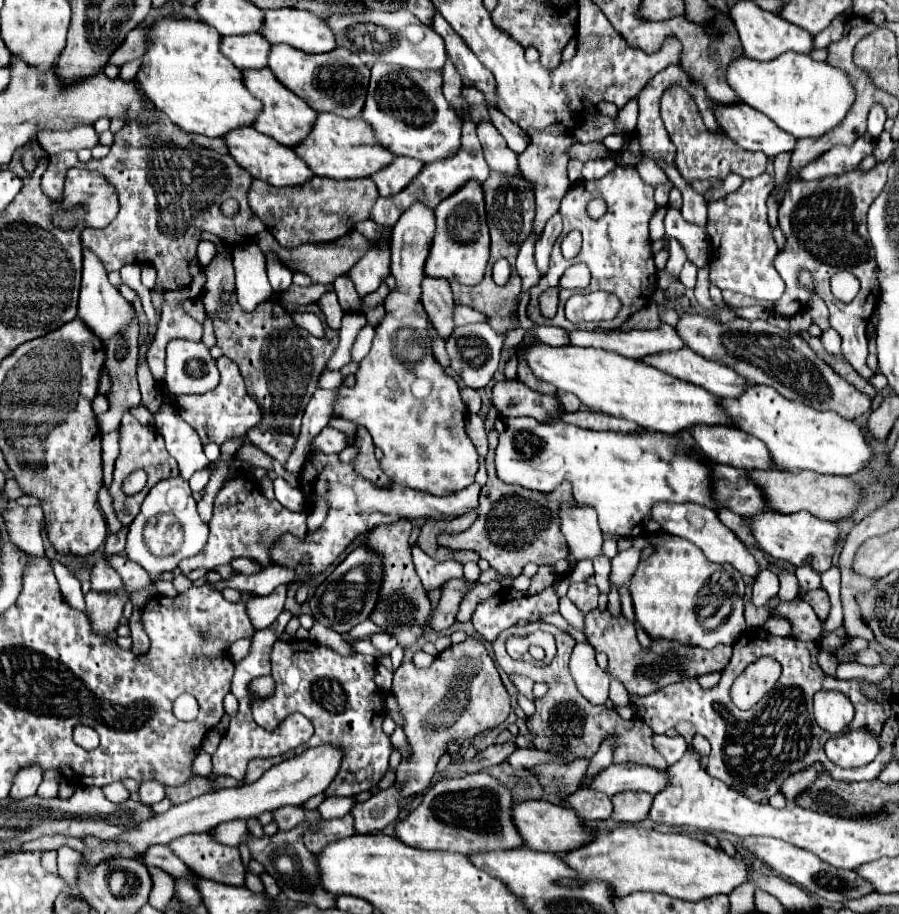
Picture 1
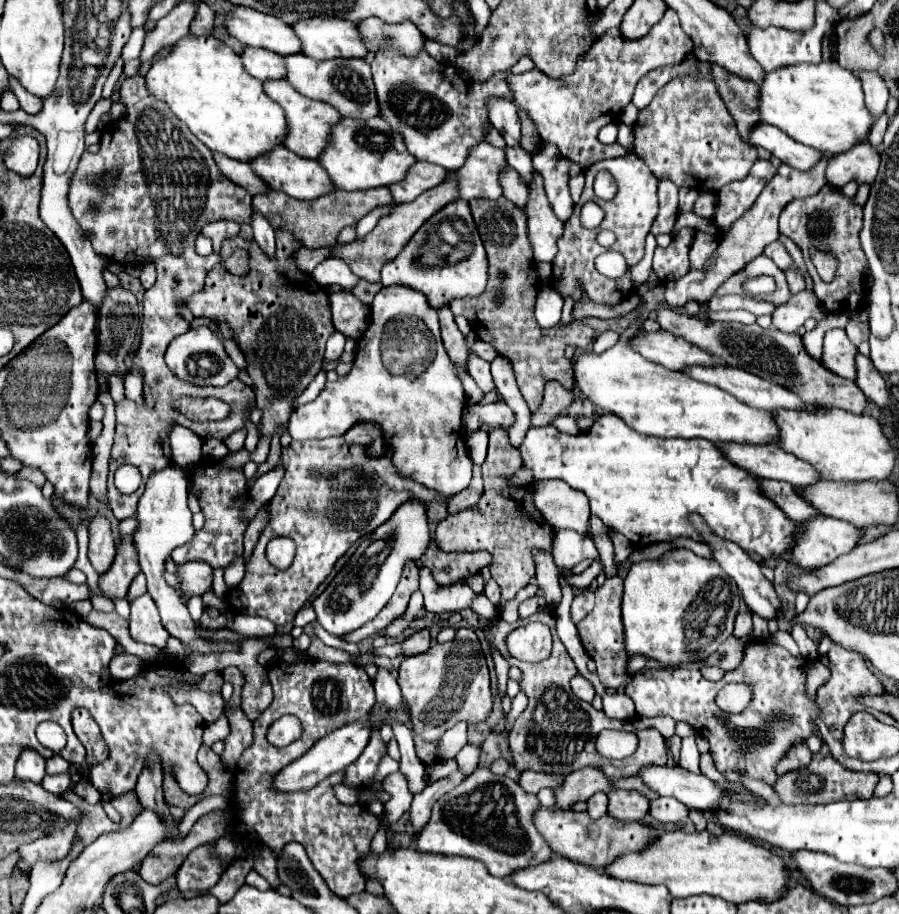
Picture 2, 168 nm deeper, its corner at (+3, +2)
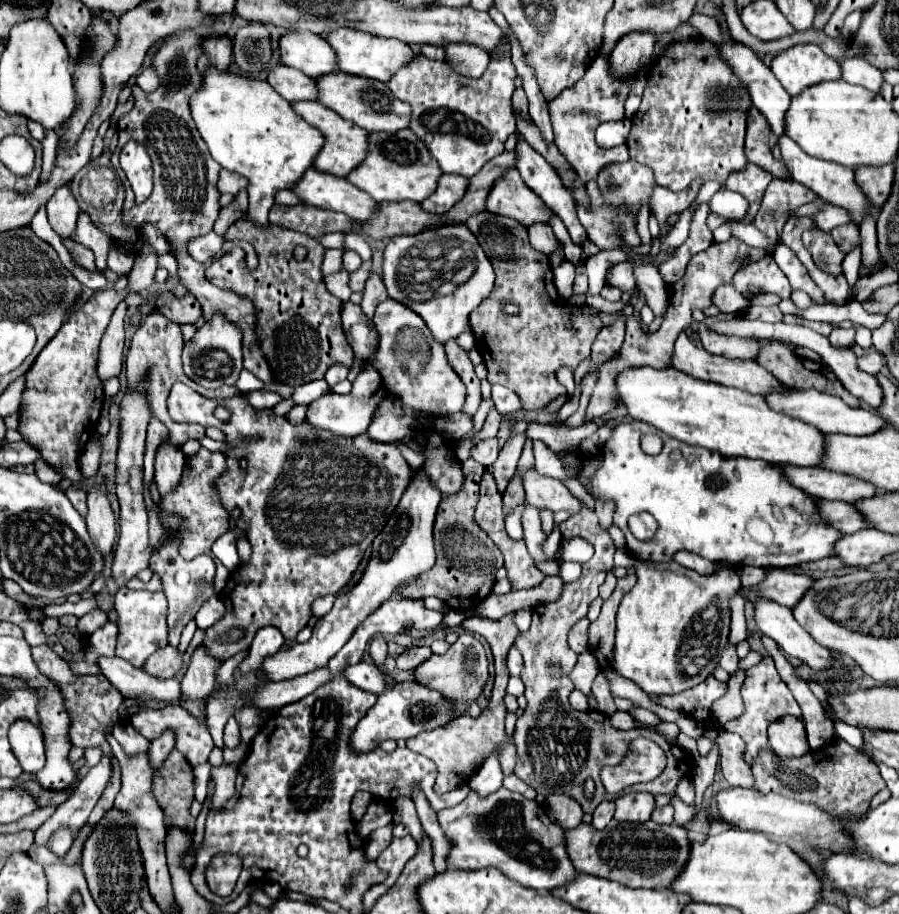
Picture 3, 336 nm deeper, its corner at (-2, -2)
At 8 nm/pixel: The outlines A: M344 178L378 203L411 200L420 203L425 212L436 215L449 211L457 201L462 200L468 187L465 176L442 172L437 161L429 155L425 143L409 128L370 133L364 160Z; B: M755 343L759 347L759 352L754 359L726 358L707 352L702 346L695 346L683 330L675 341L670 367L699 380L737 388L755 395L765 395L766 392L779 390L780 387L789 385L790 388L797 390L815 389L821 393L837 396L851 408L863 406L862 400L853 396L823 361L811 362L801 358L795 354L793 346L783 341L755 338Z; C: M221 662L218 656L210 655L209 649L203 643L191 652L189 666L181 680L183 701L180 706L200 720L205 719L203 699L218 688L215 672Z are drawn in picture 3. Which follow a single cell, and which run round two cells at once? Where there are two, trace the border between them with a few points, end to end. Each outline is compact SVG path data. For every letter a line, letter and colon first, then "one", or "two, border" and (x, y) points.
A: two, border (443, 172), (436, 182), (436, 188), (419, 202)
B: two, border (754, 358), (768, 370), (783, 385)
C: one

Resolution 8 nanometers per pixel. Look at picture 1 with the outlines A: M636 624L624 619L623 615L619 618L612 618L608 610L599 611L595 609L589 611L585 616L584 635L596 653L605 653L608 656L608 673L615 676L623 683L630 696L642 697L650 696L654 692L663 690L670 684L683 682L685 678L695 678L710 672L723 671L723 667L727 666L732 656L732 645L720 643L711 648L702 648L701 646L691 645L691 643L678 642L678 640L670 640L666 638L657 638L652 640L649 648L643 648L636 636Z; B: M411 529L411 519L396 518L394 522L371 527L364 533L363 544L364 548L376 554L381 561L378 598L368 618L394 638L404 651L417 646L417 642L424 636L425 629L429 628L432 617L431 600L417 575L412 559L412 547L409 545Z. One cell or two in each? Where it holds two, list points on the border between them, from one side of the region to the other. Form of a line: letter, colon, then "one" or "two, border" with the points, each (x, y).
A: one
B: one

